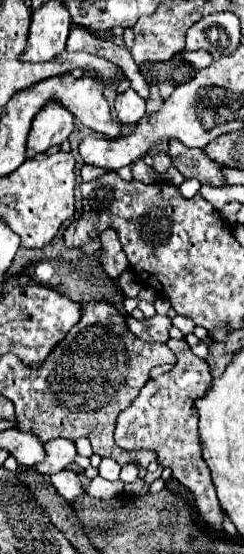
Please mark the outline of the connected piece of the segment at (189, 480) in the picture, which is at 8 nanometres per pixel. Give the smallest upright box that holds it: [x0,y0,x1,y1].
[115,339,223,531]

